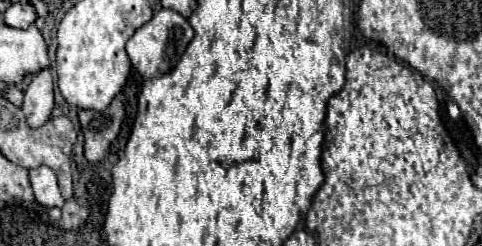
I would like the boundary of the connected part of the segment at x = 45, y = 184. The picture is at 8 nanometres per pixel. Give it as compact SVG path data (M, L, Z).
M35 167L29 171L33 195L43 207L63 207L63 197L59 193L57 177L49 167Z

